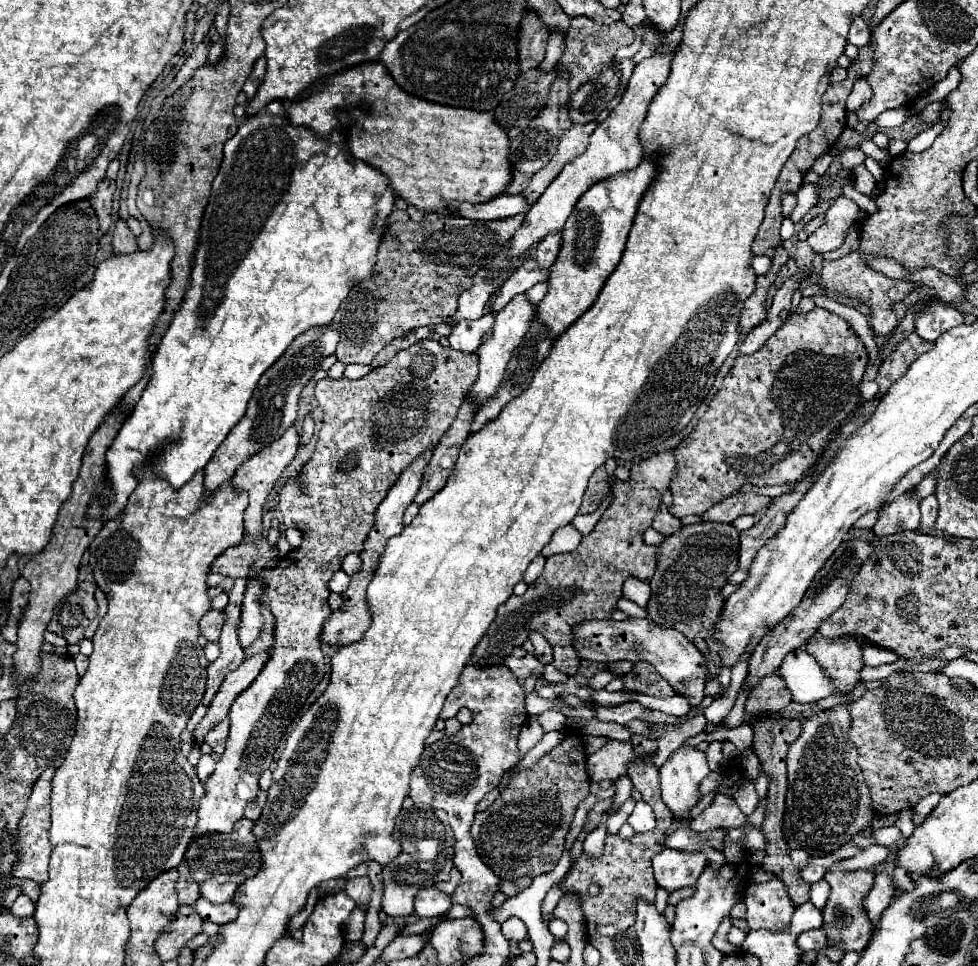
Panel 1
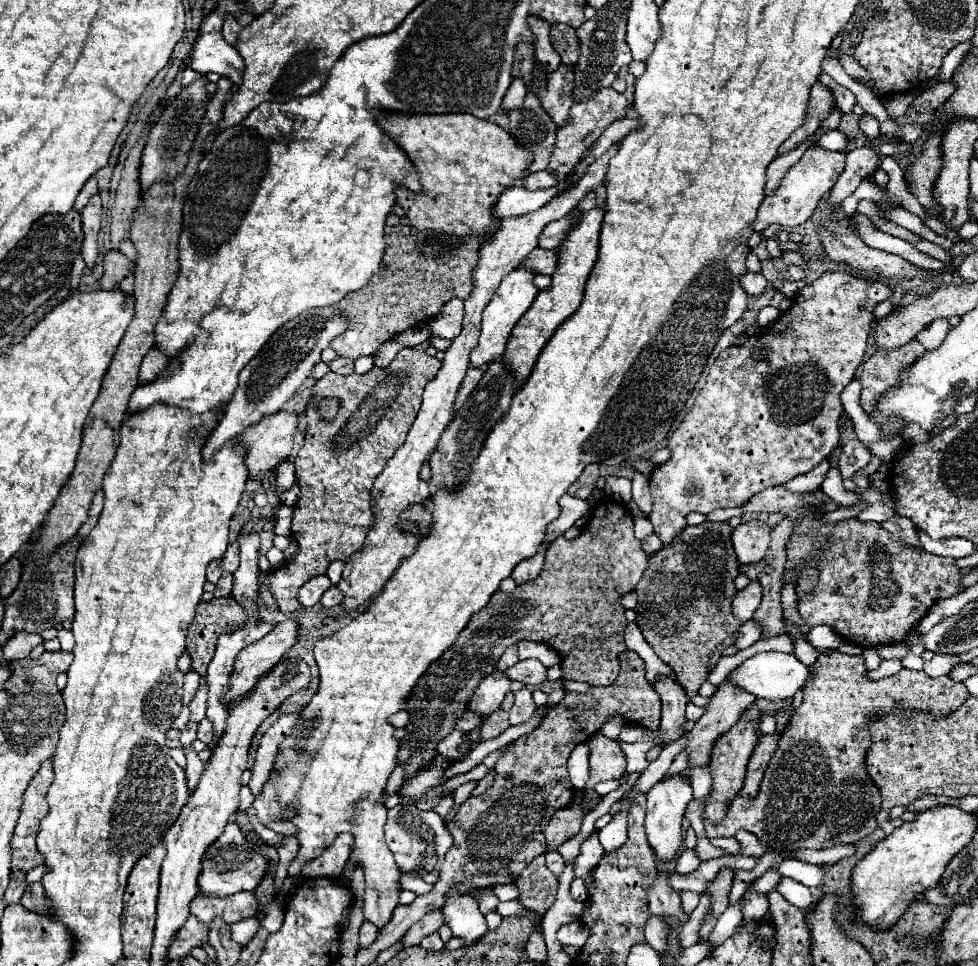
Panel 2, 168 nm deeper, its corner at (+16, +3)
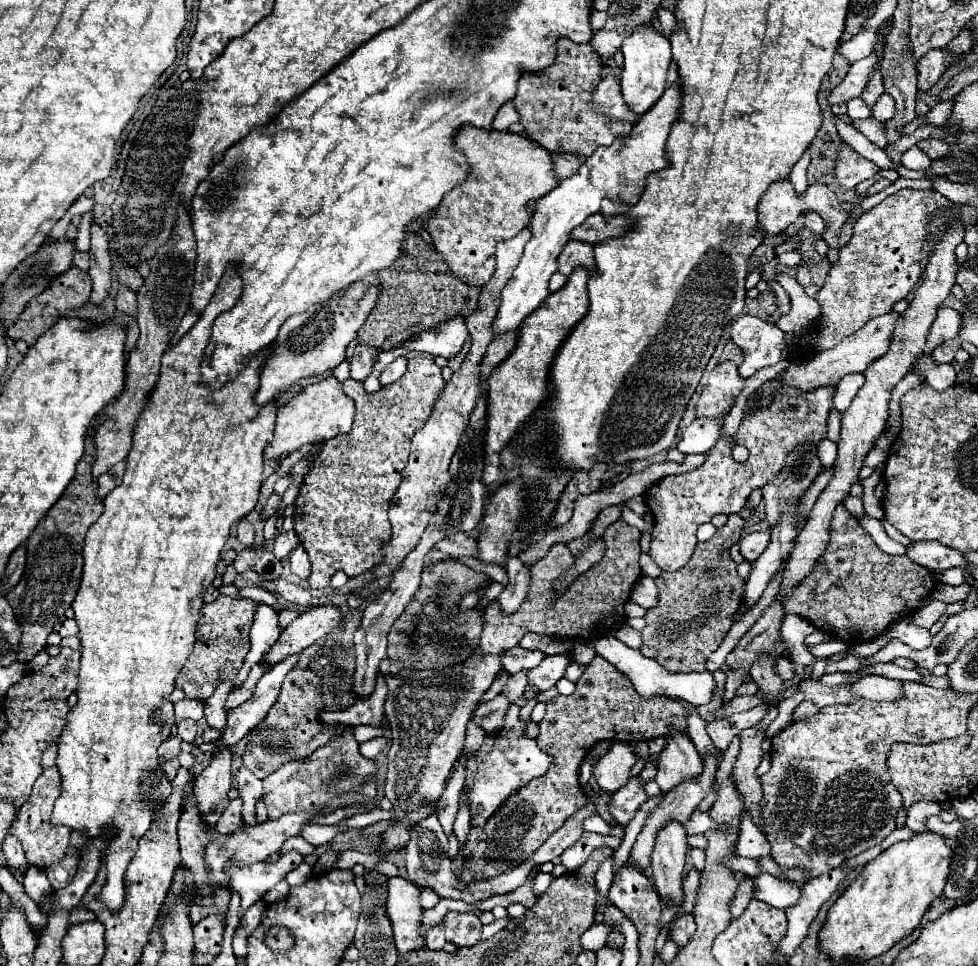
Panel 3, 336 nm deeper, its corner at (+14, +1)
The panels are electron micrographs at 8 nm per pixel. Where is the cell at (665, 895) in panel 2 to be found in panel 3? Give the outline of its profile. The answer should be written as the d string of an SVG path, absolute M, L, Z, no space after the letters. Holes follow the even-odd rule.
M682 914L680 918L676 918L672 922L672 928L670 928L670 938L680 944L680 946L686 946L690 936L694 934L696 930L696 922L694 922L694 916L692 914Z

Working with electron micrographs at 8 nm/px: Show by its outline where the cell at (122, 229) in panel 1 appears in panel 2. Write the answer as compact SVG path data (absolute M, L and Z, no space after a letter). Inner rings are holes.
M108 252L104 256L104 276L102 276L102 290L116 290L118 284L130 274L132 262L120 252Z

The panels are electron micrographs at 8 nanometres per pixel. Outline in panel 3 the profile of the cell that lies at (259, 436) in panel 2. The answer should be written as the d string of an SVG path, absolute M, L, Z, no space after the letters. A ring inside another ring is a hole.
M326 376L324 380L308 386L288 404L278 408L274 438L264 448L264 458L266 460L280 458L294 450L300 450L306 444L344 434L352 428L352 422L354 422L354 400L342 392L342 384L334 376Z

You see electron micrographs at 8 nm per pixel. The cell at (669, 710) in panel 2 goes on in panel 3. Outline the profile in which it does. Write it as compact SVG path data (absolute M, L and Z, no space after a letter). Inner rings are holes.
M668 726L664 738L666 746L658 756L658 774L654 780L662 792L668 792L674 788L674 784L690 776L698 776L698 772L702 772L702 758L696 752L686 730Z

